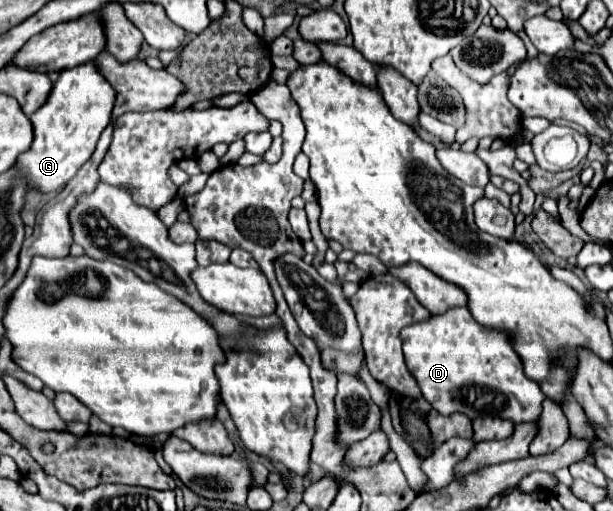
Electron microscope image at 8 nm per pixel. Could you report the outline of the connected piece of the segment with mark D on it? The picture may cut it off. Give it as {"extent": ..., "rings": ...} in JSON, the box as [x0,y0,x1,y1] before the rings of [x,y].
{"extent":[401,307,545,423],"rings":[[[451,307],[427,321],[409,325],[401,331],[405,365],[415,377],[421,397],[441,415],[463,413],[469,419],[495,415],[513,423],[535,421],[545,399],[541,387],[527,379],[523,363],[513,351],[503,331],[481,327],[467,307]]]}

